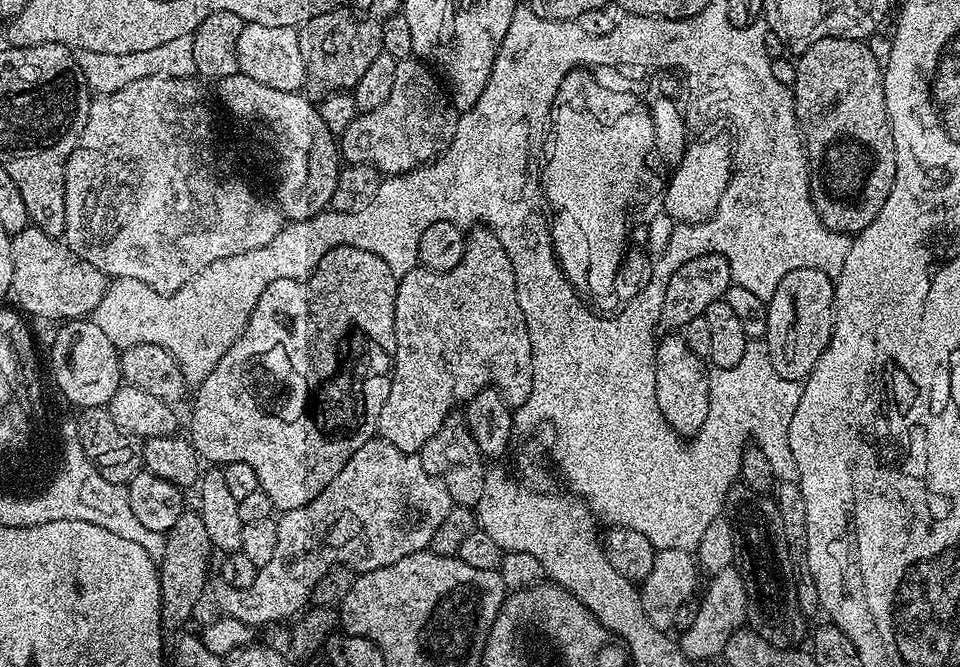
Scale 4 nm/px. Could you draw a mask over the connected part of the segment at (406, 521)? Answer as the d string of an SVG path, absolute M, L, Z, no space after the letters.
M373 438L367 440L346 462L344 469L306 506L298 510L283 513L278 520L278 546L274 558L270 558L268 575L268 600L259 596L259 591L251 588L233 588L221 582L214 591L216 605L223 615L246 623L253 630L259 630L263 624L276 624L279 620L288 620L292 615L303 613L312 599L316 583L327 572L337 566L347 566L353 573L378 570L390 566L415 552L423 552L431 545L438 526L446 522L446 516L454 507L446 486L436 480L422 466L419 455L398 450L390 442Z

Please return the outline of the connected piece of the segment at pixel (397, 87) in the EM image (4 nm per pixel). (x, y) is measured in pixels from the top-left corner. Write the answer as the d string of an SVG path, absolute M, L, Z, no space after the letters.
M419 58L398 60L394 70L394 90L390 90L390 98L386 98L386 102L382 102L378 110L360 112L356 120L350 122L344 132L339 133L340 155L349 164L375 164L381 174L403 176L405 172L412 172L444 155L456 136L457 119L457 110L449 93L442 87L437 73Z

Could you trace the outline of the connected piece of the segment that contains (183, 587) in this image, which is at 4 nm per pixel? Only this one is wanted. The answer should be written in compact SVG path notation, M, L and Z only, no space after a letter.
M185 510L170 526L164 537L166 551L158 562L160 573L160 626L165 633L176 632L184 623L192 620L192 607L198 598L206 595L208 584L208 563L214 557L210 534L206 534L199 511Z

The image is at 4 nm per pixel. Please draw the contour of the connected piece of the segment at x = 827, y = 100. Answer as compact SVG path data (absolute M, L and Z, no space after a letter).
M822 38L822 42L814 42L814 46L799 53L796 60L796 120L808 154L810 198L821 222L830 230L845 234L861 232L878 218L878 210L882 210L886 198L890 198L890 186L894 186L896 173L892 124L886 114L884 73L881 61L876 61L868 46L863 40Z

